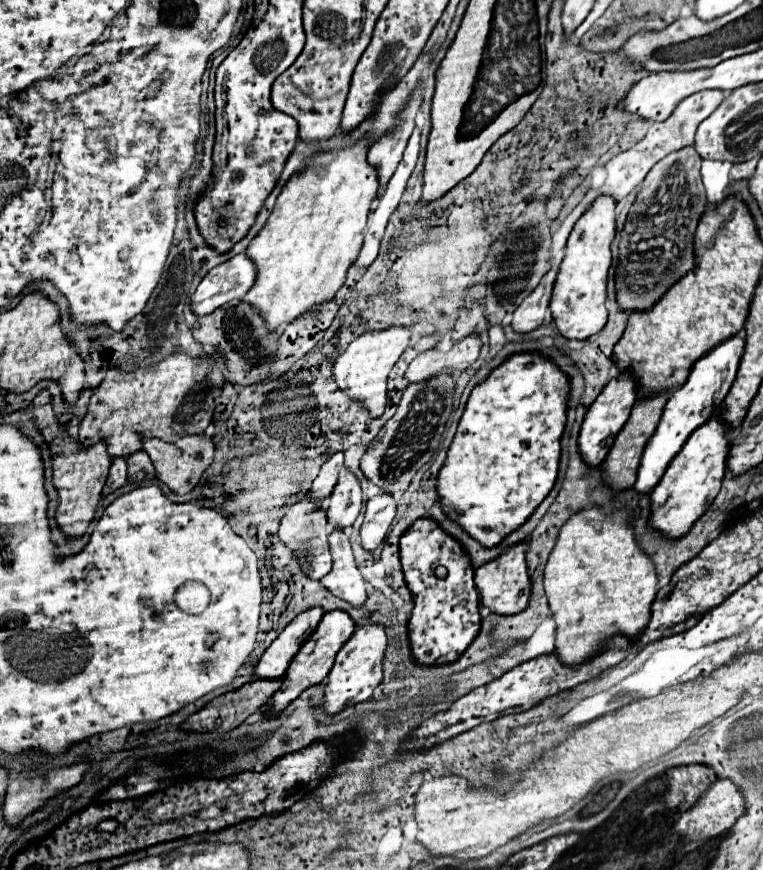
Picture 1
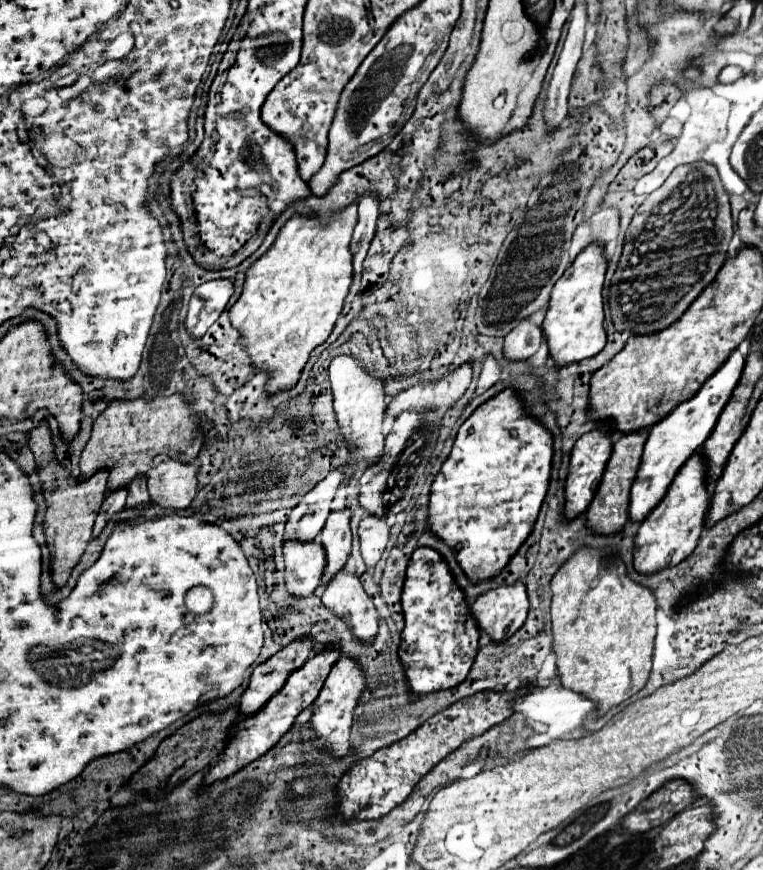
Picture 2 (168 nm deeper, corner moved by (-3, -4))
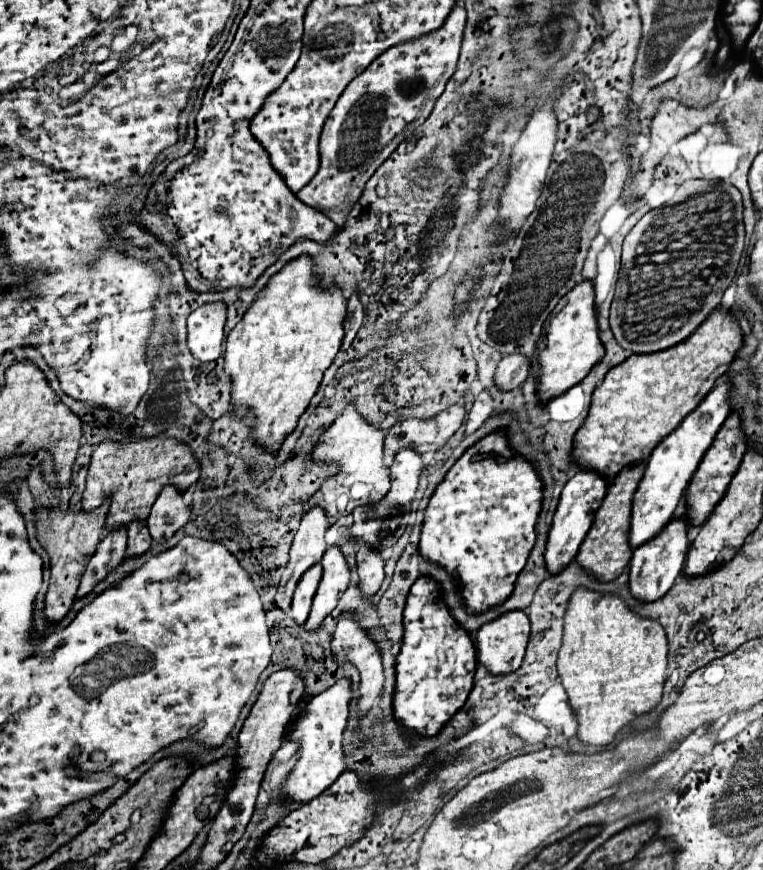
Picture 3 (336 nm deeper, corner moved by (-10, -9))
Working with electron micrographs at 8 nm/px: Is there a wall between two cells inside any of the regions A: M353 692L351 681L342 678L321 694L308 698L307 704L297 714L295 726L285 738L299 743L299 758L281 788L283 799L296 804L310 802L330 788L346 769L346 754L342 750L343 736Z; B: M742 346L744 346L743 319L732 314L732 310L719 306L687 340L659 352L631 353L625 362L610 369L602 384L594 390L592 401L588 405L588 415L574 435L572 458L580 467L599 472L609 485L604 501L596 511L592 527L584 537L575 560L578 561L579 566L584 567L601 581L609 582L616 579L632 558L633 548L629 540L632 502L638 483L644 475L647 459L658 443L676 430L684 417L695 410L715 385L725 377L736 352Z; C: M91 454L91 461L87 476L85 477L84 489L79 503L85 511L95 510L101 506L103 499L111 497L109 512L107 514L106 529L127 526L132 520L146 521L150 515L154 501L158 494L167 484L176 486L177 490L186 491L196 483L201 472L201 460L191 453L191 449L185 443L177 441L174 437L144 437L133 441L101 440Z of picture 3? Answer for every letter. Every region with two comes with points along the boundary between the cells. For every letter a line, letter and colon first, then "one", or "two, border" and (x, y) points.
A: one
B: two, border (645, 461), (632, 462), (624, 466), (610, 483)
C: one

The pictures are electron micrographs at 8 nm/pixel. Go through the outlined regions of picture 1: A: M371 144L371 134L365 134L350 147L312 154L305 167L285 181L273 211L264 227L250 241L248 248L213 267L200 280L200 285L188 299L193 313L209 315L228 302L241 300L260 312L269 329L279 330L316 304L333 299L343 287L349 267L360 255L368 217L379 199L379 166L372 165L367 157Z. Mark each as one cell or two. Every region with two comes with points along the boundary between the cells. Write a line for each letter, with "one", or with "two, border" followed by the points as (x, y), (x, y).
A: two, border (246, 251), (255, 264), (257, 274), (254, 283), (243, 295), (242, 300)

